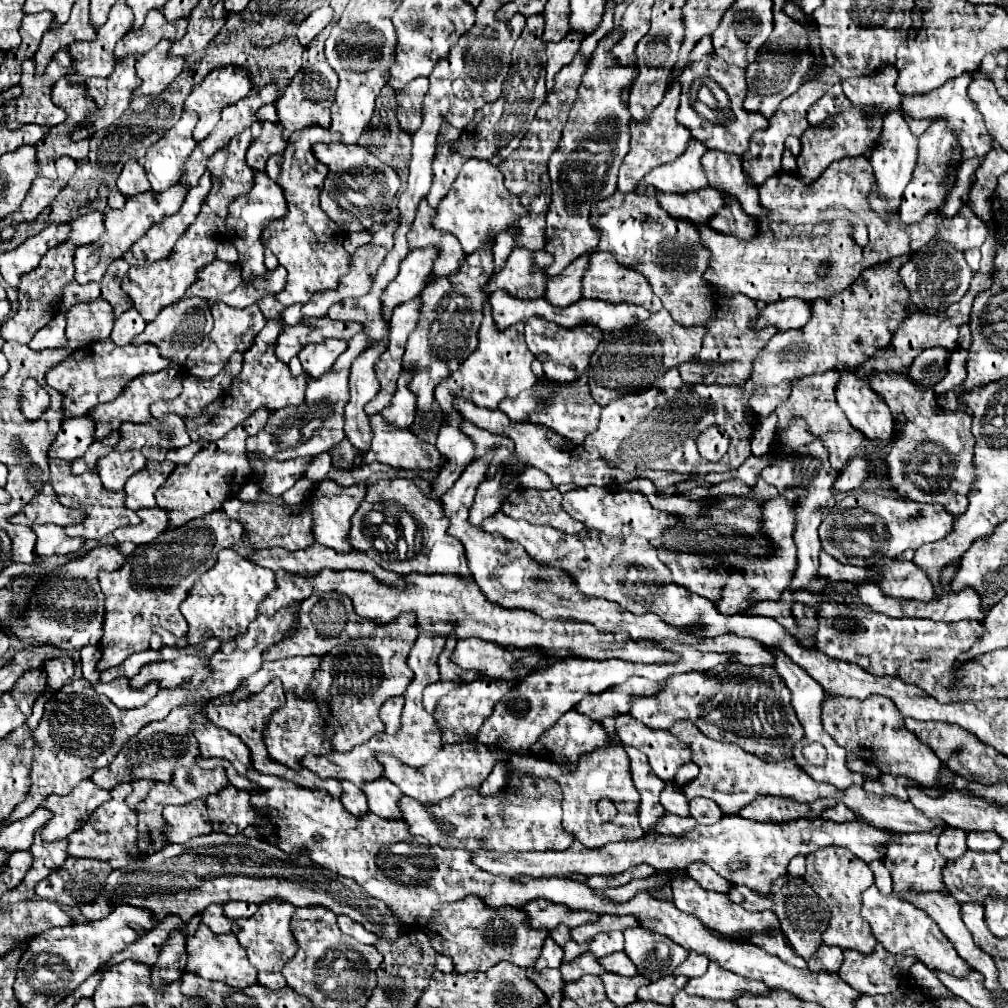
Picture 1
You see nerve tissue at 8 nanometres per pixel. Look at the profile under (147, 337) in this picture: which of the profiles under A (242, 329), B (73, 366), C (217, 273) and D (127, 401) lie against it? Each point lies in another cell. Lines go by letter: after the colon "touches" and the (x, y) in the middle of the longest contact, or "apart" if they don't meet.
A: touches (204, 337)
B: touches (157, 350)
C: touches (199, 297)
D: touches (177, 367)

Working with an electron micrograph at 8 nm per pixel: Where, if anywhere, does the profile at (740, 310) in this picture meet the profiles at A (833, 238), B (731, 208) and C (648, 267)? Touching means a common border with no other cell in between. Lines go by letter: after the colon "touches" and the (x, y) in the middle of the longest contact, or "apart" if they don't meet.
A: touches (735, 292)
B: apart
C: touches (714, 304)

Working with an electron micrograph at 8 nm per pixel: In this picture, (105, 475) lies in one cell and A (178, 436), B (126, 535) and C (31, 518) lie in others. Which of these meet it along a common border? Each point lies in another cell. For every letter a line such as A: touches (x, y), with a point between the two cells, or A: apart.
A: touches (134, 450)
B: apart
C: apart

